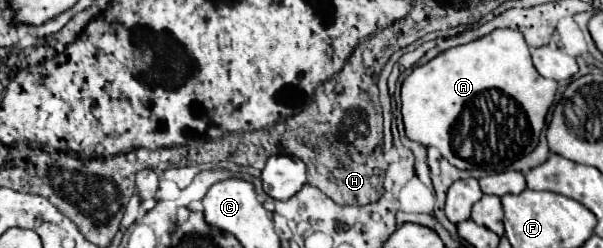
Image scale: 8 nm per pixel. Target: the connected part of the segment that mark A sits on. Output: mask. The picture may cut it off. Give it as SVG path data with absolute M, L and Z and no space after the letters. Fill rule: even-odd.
M495 29L481 39L439 53L435 59L415 67L411 75L405 77L401 85L405 133L409 139L425 147L437 147L441 155L459 169L483 169L499 173L537 147L539 133L545 125L545 115L555 99L555 91L557 81L541 77L533 67L523 35L515 29Z

